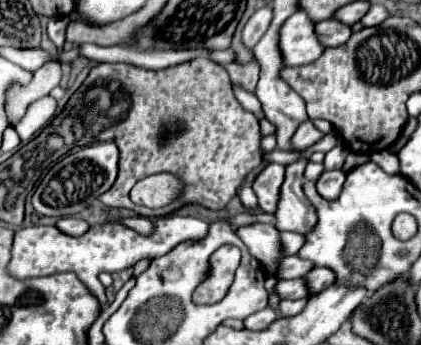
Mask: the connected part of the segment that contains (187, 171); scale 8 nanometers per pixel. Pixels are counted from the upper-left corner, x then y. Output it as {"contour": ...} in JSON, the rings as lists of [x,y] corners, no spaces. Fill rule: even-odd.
{"contour":[[[198,57],[198,59],[186,61],[186,63],[180,63],[174,67],[160,69],[160,71],[142,69],[142,67],[134,67],[128,63],[100,63],[90,71],[88,79],[84,81],[84,89],[96,87],[98,81],[102,81],[102,83],[116,81],[120,85],[120,119],[114,121],[112,127],[100,129],[100,133],[94,135],[94,139],[92,139],[92,141],[114,141],[120,149],[120,175],[118,175],[116,183],[112,185],[112,189],[106,195],[102,195],[100,201],[104,205],[126,207],[126,209],[132,209],[136,215],[148,218],[147,207],[134,205],[130,201],[130,197],[128,197],[130,189],[148,175],[172,173],[184,185],[182,199],[174,199],[170,205],[162,207],[162,217],[172,213],[174,209],[178,209],[184,203],[200,203],[208,209],[222,209],[236,195],[236,191],[244,183],[246,175],[250,171],[254,171],[256,167],[260,167],[262,135],[260,135],[258,119],[236,101],[236,97],[232,93],[230,77],[222,65],[218,65],[206,57]],[[172,121],[184,123],[182,135],[174,137],[168,143],[160,143],[160,139],[158,139],[160,125],[168,125]]]}

